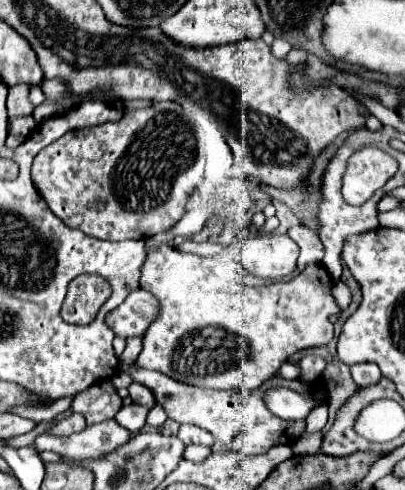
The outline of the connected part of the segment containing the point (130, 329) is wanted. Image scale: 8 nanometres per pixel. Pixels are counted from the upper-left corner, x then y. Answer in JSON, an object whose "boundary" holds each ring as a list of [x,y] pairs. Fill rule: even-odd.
{"boundary":[[[133,290],[125,302],[107,316],[107,324],[117,336],[143,336],[149,324],[157,318],[157,298],[147,290]]]}

